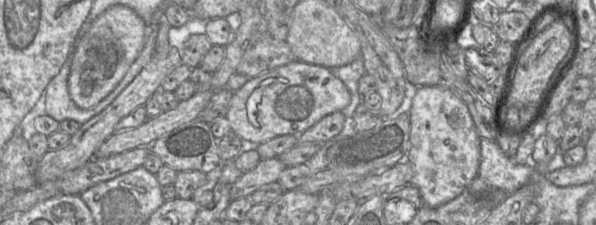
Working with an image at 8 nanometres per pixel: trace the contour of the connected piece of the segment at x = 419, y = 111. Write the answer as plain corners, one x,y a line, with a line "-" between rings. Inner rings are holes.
420,86
410,90
410,123
409,150
404,159
413,169
410,184
419,189
424,205
438,207
459,196
477,177
481,137
466,103
451,90
440,86

